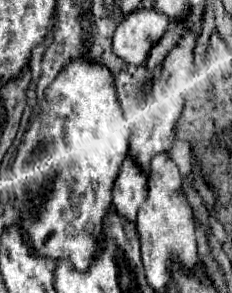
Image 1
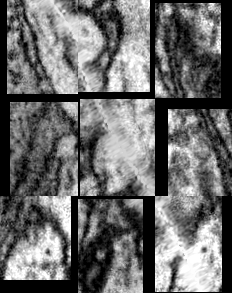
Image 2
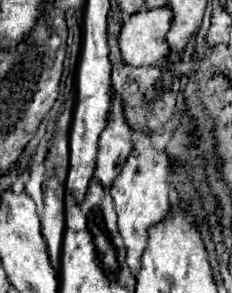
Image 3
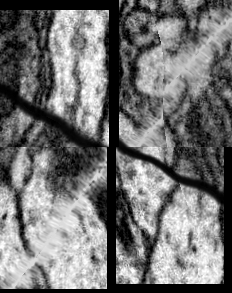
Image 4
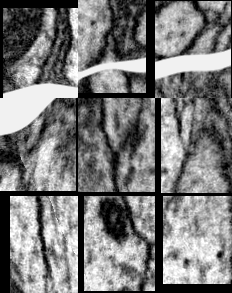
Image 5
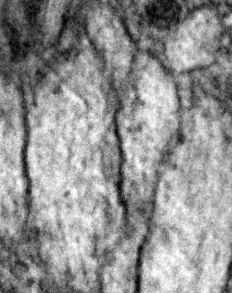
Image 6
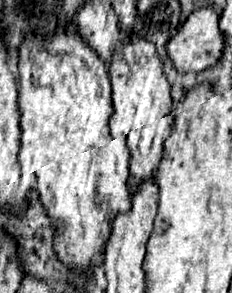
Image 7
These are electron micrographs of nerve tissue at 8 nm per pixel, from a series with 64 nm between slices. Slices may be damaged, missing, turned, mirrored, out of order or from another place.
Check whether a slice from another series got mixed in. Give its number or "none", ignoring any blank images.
none

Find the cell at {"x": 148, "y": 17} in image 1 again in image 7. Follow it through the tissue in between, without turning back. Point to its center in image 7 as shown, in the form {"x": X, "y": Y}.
{"x": 196, "y": 46}

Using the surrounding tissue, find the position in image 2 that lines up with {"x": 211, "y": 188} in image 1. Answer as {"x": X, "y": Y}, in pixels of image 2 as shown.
{"x": 32, "y": 189}

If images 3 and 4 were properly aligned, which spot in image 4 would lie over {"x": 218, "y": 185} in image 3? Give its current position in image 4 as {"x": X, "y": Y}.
{"x": 216, "y": 174}

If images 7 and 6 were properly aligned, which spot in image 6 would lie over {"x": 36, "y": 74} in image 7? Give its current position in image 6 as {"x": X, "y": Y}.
{"x": 43, "y": 71}

